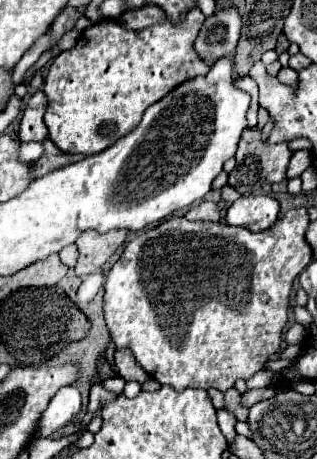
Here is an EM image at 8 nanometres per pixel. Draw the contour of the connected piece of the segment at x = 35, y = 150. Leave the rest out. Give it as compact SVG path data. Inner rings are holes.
M21 143L21 147L19 147L19 159L25 163L37 161L41 157L41 153L43 153L41 143Z

